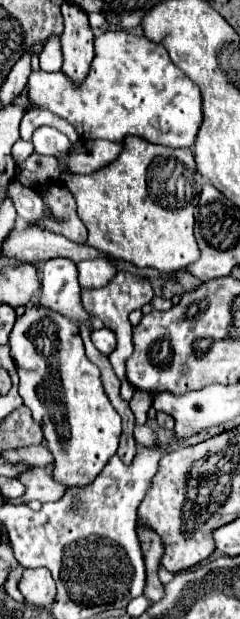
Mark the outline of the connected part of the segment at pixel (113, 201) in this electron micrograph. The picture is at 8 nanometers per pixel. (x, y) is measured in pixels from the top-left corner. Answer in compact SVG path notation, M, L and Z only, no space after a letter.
M126 136L114 164L106 164L106 168L90 174L60 174L58 180L76 198L78 216L88 230L88 246L112 258L128 260L138 268L150 266L164 274L176 272L198 260L200 250L194 240L194 208L200 196L200 174L192 148L174 150L162 144L148 144L148 140L138 140L138 136Z

